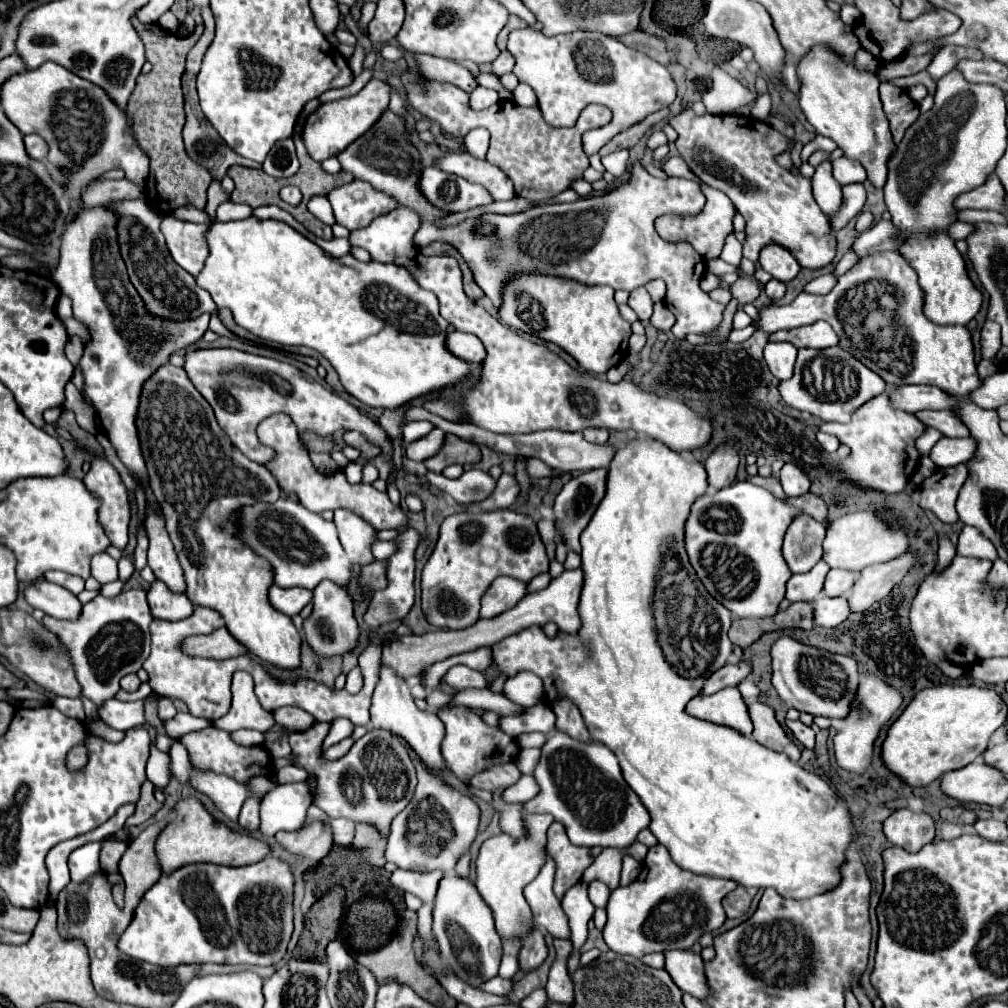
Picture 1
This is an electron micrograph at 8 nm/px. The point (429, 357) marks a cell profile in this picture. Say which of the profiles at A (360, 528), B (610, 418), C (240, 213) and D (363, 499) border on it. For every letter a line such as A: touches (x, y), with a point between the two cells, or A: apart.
A: apart
B: touches (418, 284)
C: touches (232, 220)
D: apart

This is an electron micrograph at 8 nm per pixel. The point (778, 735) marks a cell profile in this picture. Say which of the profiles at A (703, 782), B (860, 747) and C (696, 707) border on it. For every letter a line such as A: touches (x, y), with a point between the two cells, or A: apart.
A: touches (774, 749)
B: apart
C: touches (750, 718)

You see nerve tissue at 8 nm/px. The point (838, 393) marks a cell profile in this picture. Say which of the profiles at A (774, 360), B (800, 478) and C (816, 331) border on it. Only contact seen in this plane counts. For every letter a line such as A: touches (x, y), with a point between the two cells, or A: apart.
A: touches (793, 368)
B: apart
C: touches (818, 348)

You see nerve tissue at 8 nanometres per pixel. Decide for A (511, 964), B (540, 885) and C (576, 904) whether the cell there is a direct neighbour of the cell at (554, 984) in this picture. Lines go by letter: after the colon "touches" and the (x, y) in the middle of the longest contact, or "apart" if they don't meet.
A: apart
B: touches (562, 938)
C: touches (567, 958)

